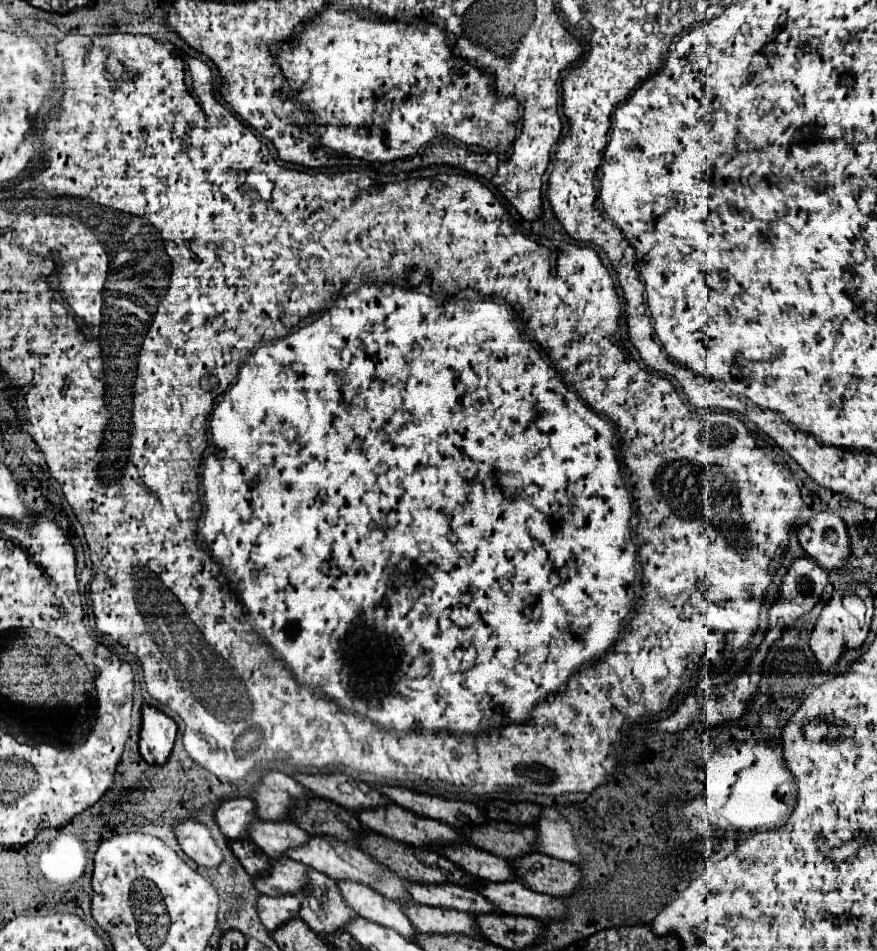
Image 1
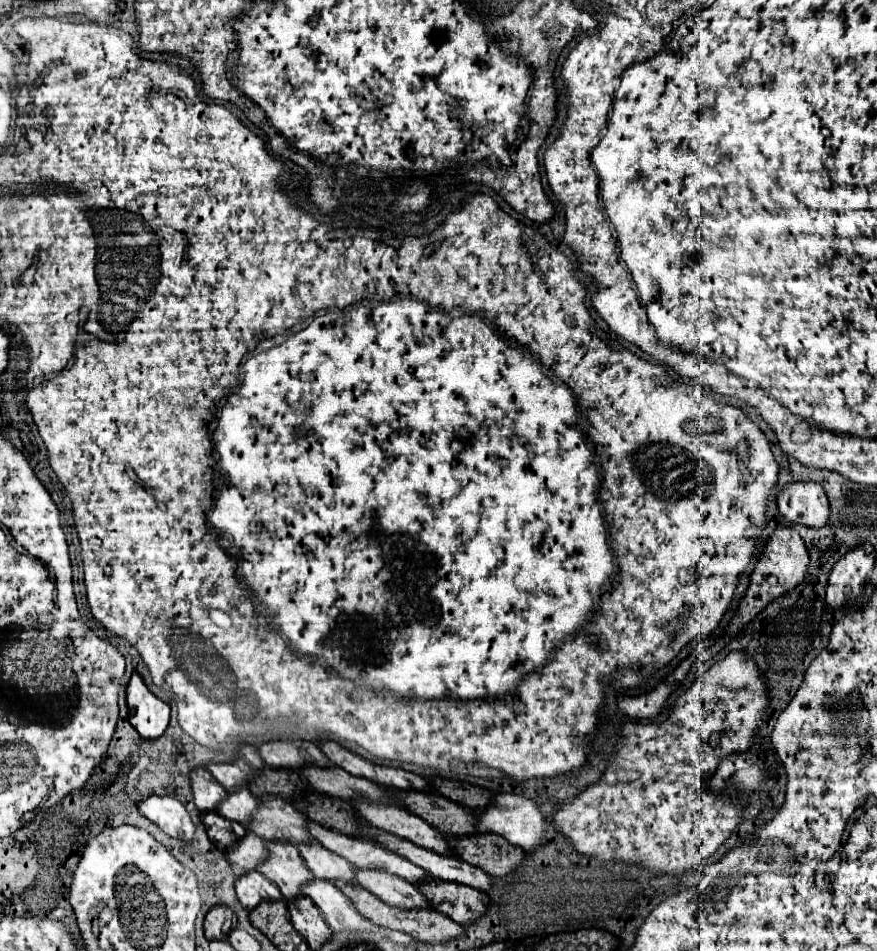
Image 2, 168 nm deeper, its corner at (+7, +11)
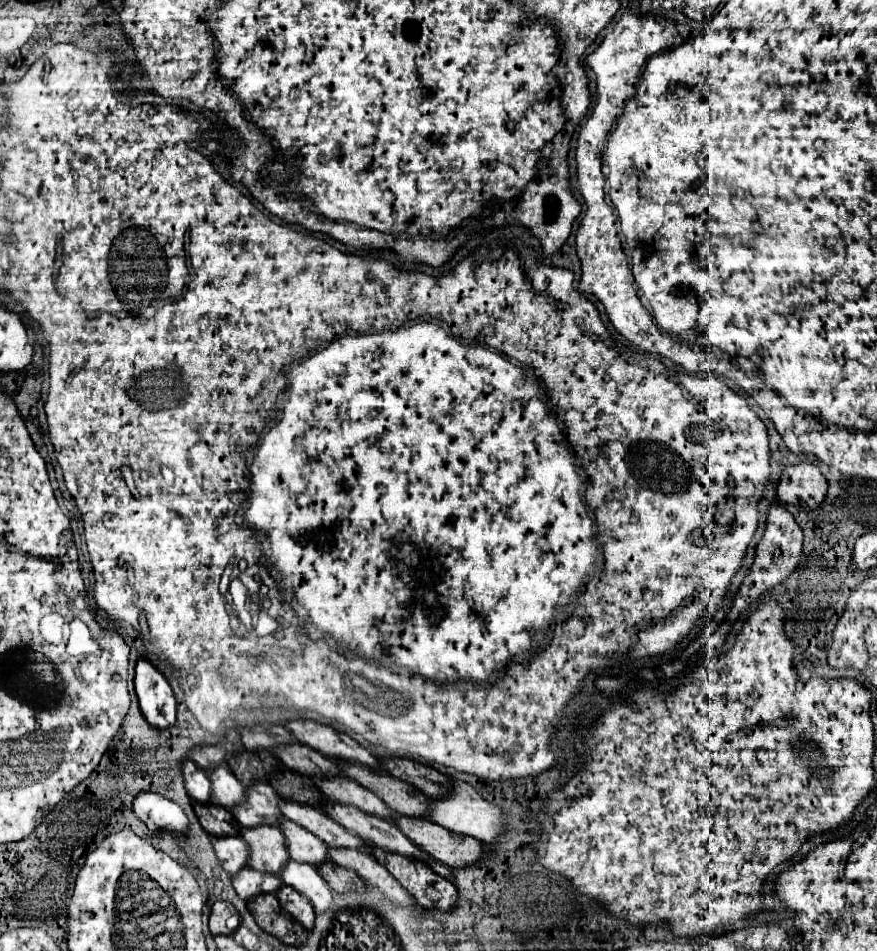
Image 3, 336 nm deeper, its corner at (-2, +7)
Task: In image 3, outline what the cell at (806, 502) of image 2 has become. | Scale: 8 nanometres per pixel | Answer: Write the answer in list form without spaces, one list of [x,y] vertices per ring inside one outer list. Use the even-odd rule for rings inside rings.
[[[810,463],[788,465],[776,487],[776,495],[782,503],[794,507],[818,507],[826,497],[828,483],[820,469]]]

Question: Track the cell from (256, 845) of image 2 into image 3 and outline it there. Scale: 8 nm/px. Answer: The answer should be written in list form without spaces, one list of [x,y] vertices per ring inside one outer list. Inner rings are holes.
[[[210,835],[210,841],[212,841],[214,853],[220,859],[224,871],[234,875],[246,865],[248,847],[246,847],[246,843],[240,837],[232,837],[232,835],[216,837],[216,835]]]

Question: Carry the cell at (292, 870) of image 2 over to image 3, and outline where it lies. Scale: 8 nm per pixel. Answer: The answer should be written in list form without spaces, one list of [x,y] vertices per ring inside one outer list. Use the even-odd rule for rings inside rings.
[[[242,827],[240,837],[250,847],[250,867],[256,871],[280,875],[290,855],[286,849],[286,839],[278,827]]]

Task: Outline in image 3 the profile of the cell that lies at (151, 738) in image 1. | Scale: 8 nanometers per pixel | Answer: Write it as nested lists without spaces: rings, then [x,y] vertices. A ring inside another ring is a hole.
[[[144,657],[136,663],[136,695],[142,715],[152,727],[166,729],[176,721],[176,699],[168,679]]]

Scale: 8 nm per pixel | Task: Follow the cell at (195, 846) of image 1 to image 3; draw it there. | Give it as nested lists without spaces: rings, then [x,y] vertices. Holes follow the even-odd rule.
[[[140,791],[132,801],[132,811],[150,831],[184,831],[188,827],[184,809],[152,791]]]

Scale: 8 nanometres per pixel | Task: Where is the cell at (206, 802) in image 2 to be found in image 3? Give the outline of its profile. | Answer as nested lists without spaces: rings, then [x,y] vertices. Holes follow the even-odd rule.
[[[186,759],[186,761],[182,761],[182,775],[184,775],[186,793],[194,801],[208,803],[210,801],[210,781],[208,781],[206,773],[200,767],[196,767],[196,763]]]

